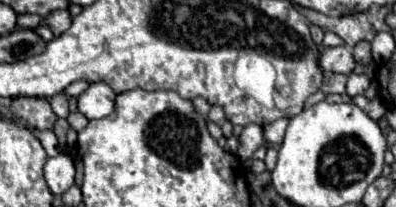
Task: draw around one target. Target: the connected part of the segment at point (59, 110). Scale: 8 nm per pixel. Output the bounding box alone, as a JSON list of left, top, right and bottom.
[51,93,69,117]

